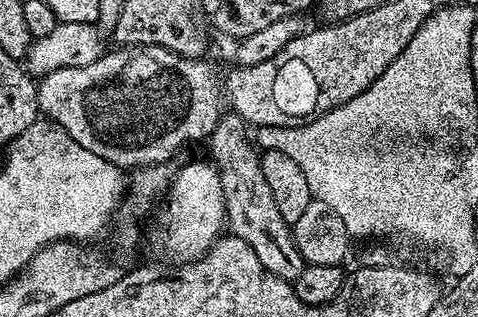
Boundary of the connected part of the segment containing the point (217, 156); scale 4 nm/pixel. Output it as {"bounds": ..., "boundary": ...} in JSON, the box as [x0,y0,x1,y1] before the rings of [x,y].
{"bounds":[209,139,304,282],"boundary":[[[218,139],[209,141],[209,159],[218,169],[220,190],[226,207],[225,223],[229,231],[252,246],[263,273],[271,272],[293,282],[302,273],[304,261],[294,241],[292,225],[284,222],[280,209],[276,207],[276,198],[272,198],[272,186],[268,186],[264,178],[259,149],[254,149],[246,140]]]}

